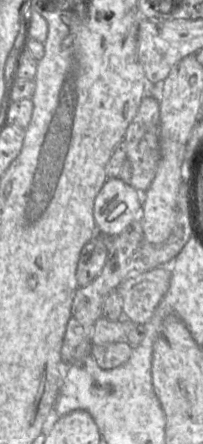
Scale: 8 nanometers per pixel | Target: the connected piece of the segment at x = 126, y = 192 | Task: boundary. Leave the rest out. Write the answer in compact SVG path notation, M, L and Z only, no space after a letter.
M108 178L94 202L94 220L99 236L114 237L140 215L142 194L120 178Z

